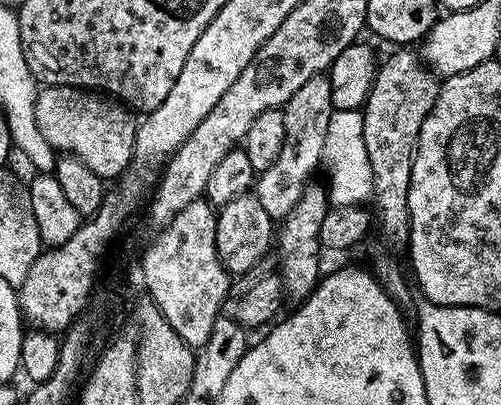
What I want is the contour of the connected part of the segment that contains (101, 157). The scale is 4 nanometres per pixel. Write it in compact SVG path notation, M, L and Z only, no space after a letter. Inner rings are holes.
M48 84L38 89L36 126L55 153L75 156L103 178L118 178L131 167L139 121L127 105L94 90Z

